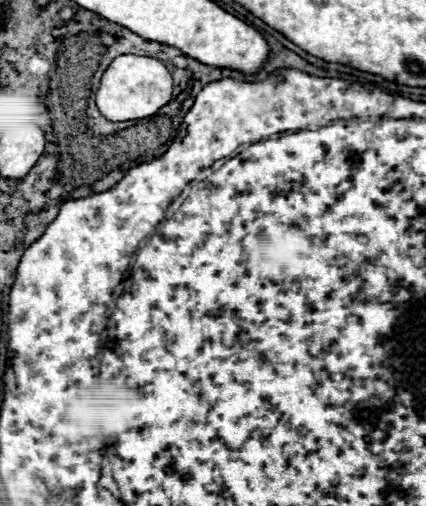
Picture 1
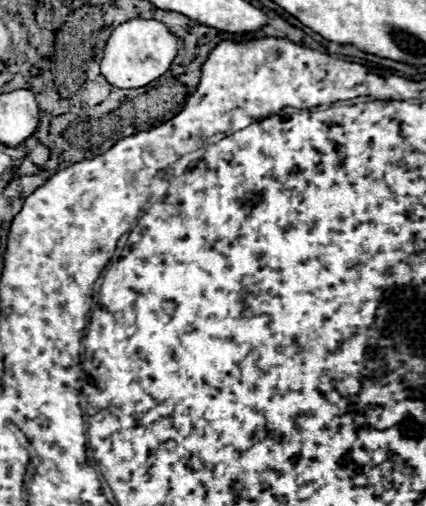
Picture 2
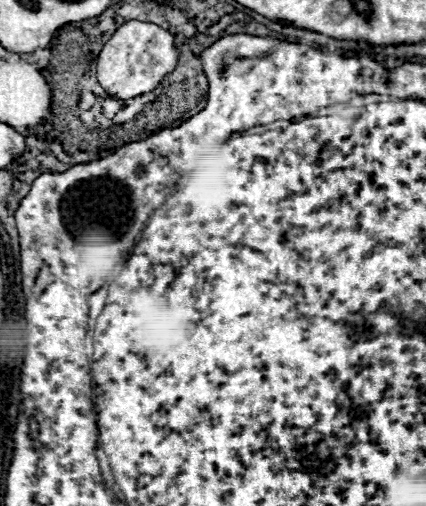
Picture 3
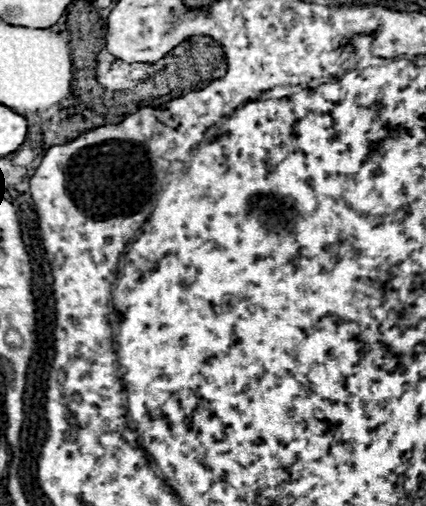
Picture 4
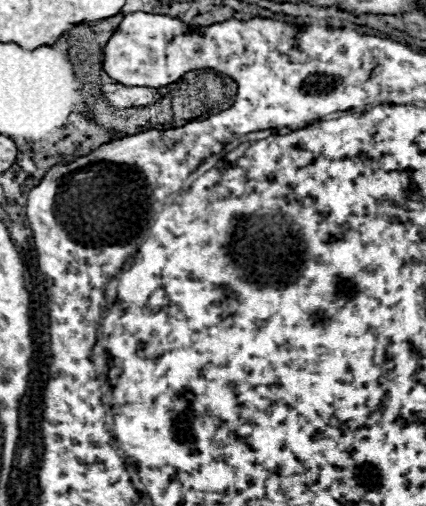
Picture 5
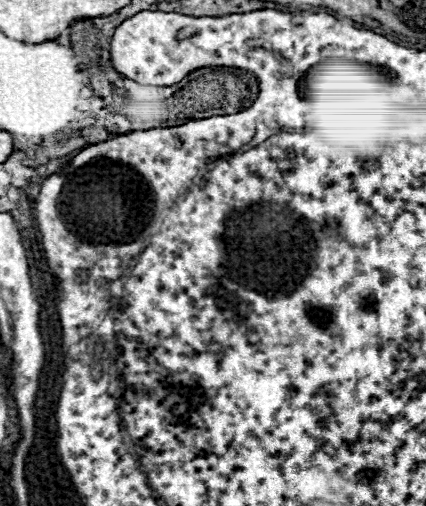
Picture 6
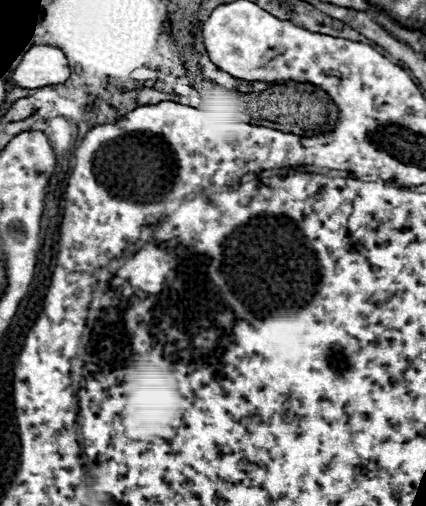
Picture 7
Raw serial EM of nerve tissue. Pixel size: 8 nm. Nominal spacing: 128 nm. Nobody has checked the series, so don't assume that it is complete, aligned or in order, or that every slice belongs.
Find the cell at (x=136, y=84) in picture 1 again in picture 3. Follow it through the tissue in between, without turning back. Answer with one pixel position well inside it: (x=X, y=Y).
(x=133, y=62)

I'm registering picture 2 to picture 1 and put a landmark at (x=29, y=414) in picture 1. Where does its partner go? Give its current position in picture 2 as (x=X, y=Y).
(x=11, y=375)

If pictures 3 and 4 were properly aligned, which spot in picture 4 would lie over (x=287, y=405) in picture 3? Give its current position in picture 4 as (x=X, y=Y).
(x=306, y=368)

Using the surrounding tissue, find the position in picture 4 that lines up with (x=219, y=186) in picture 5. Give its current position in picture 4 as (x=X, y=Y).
(x=229, y=152)

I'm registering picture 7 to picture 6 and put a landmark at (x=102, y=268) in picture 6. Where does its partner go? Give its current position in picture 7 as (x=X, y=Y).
(x=105, y=225)

